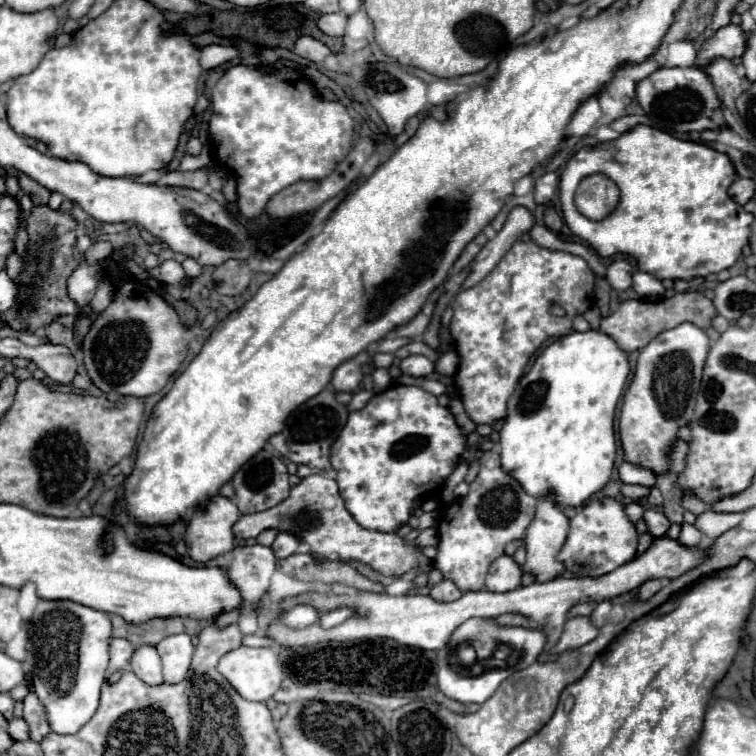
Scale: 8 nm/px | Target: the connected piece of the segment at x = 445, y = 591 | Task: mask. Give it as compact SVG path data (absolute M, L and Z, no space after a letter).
M442 580L440 584L436 584L436 586L430 588L430 596L432 596L434 600L446 602L446 600L458 600L458 596L462 596L462 592L454 586L454 582Z

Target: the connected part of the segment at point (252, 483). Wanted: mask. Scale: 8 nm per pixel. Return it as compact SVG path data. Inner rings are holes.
M268 450L258 452L252 460L248 460L232 478L232 486L236 490L236 506L242 514L252 514L252 512L262 512L268 510L276 504L280 504L282 500L286 500L288 492L290 492L290 484L288 484L288 472L286 466L280 458L272 456Z

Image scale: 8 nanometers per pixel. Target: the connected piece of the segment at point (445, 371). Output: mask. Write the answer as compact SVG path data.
M444 352L436 362L436 372L438 374L442 374L442 376L454 376L454 372L456 372L456 368L458 368L458 356L456 356L456 352Z

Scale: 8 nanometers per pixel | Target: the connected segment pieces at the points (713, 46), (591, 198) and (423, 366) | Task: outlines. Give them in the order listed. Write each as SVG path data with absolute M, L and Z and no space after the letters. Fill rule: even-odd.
M728 24L726 28L720 28L710 40L704 42L700 58L702 62L710 62L714 58L736 58L742 56L746 50L748 32L744 32L736 24Z
M592 174L578 184L578 198L582 198L586 208L610 208L610 212L614 212L620 192L618 186L604 174Z
M408 356L400 362L400 370L406 376L422 378L422 376L428 376L434 372L434 364L426 356Z

